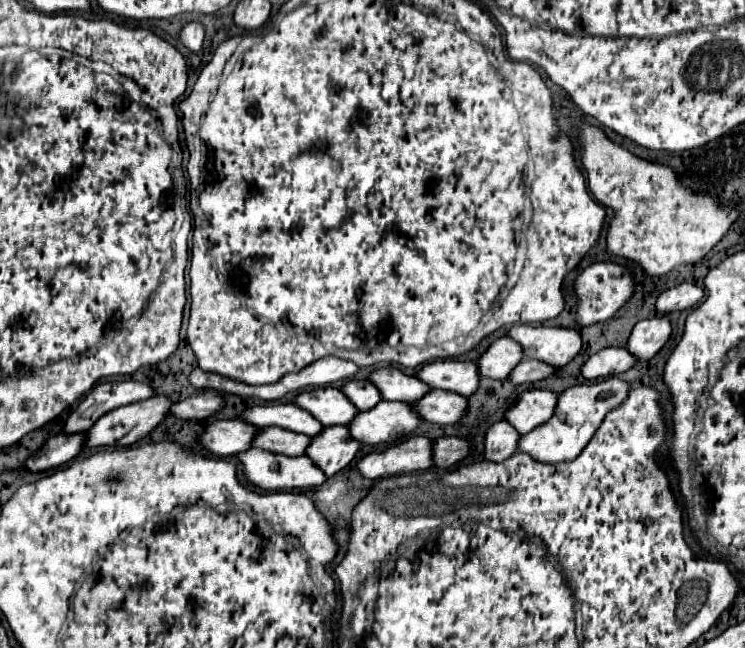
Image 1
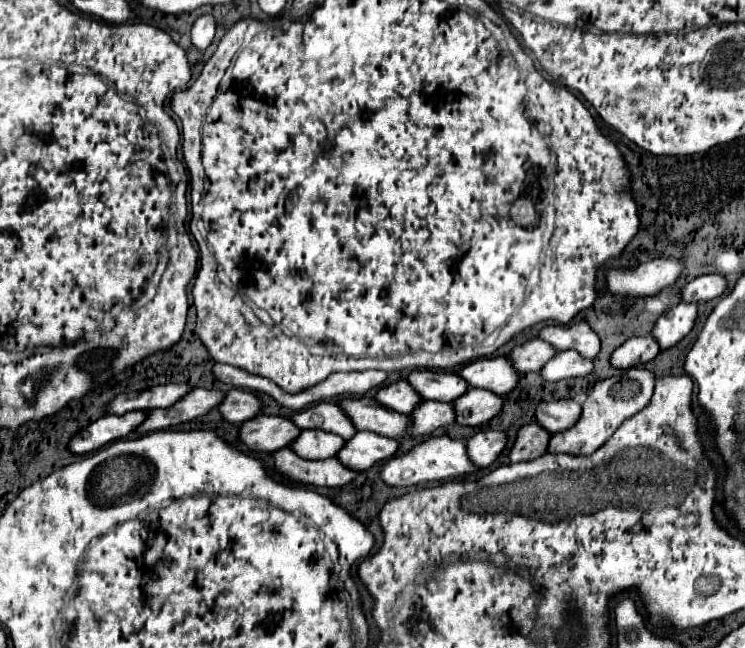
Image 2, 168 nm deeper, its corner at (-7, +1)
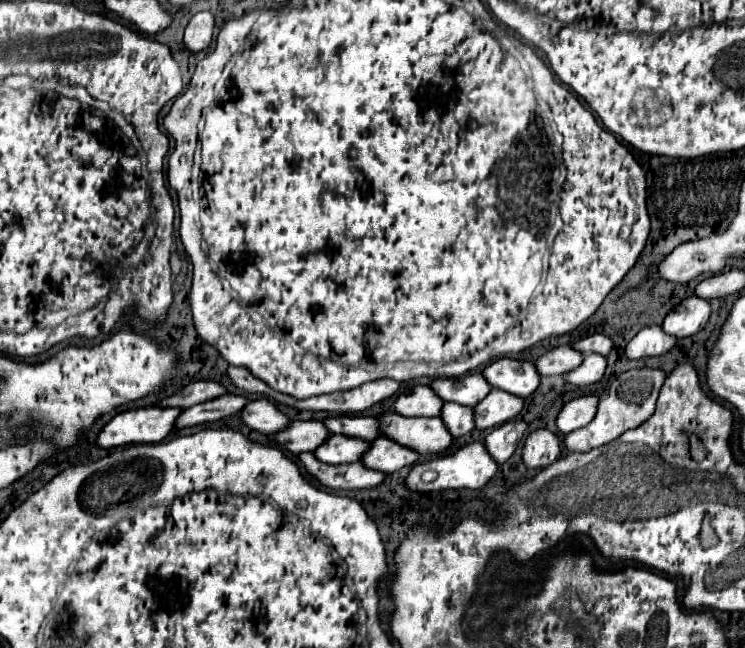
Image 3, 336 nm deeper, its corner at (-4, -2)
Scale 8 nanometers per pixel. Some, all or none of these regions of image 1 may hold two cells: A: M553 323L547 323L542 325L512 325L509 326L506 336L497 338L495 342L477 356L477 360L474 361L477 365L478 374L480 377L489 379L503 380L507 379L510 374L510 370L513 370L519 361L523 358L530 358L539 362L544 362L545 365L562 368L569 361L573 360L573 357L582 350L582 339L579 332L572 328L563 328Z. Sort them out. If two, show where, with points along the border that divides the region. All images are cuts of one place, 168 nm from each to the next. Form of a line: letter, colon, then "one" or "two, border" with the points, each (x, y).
A: two, border (506, 336), (510, 337), (520, 346), (524, 357)

